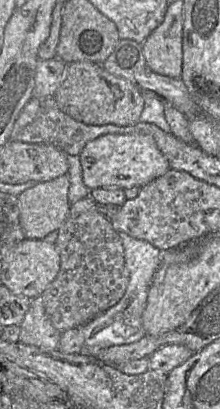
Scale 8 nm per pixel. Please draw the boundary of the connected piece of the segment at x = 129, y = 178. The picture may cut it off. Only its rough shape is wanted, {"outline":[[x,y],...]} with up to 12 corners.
{"outline":[[107,134],[79,155],[90,190],[143,187],[170,170],[154,139]]}

